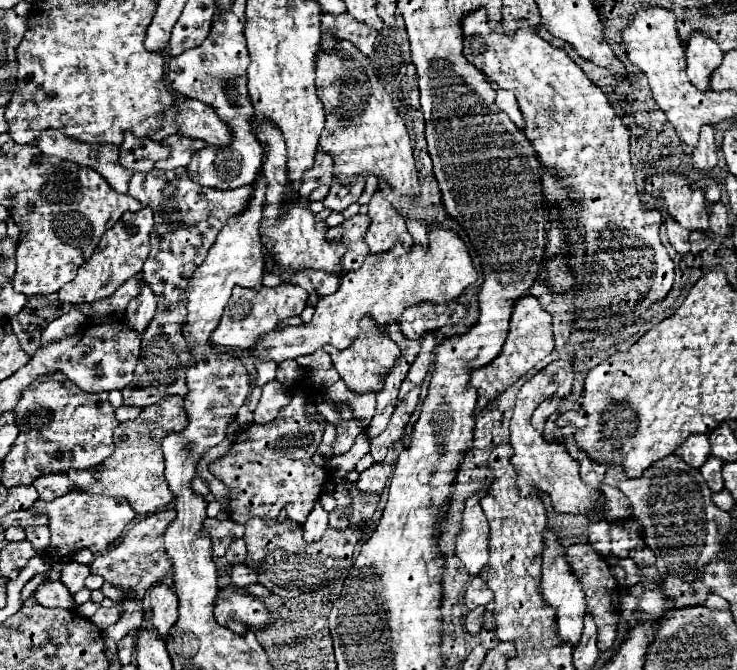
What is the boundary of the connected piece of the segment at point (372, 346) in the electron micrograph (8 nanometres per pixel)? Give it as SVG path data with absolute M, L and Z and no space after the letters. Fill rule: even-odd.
M362 319L362 339L354 341L354 347L348 347L346 351L338 351L334 347L324 347L324 351L330 353L334 369L342 377L342 381L348 385L350 391L354 393L380 393L390 369L394 367L396 359L402 355L398 345L388 337L388 335L378 335L374 327L370 327L370 319Z

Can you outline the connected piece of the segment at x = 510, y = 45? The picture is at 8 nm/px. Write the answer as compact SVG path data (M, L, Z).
M478 9L462 21L462 29L464 57L500 89L514 91L524 117L526 139L532 143L540 163L554 177L564 179L564 185L570 191L570 199L578 205L578 233L584 241L584 277L578 283L578 291L590 291L590 297L574 299L574 311L582 317L582 321L578 321L578 329L612 335L620 327L634 325L652 303L662 301L672 289L674 263L658 235L662 215L658 211L644 209L638 199L634 169L628 151L628 129L614 113L608 97L600 91L600 87L596 87L584 75L584 71L566 55L564 49L556 49L546 43L526 25L526 21L520 21L520 29L510 37L502 31L490 29L486 11Z

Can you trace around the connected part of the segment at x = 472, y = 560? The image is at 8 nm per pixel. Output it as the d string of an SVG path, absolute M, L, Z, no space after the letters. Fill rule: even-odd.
M484 485L466 501L466 509L462 513L462 533L456 537L456 555L472 575L478 575L480 569L488 563L490 527L480 507L480 499L488 495L488 491L490 485Z

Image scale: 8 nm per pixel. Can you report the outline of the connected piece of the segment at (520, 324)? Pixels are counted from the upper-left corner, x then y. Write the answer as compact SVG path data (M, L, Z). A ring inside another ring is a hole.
M526 295L526 297L518 299L518 303L514 305L514 315L510 319L508 339L504 343L502 353L498 355L498 359L494 359L494 363L490 363L478 371L472 371L470 385L478 391L478 395L486 397L486 401L494 403L500 393L504 393L510 385L514 385L520 377L524 377L532 367L536 367L536 363L540 363L552 351L554 351L552 317L550 317L550 313L546 313L542 309L542 305L536 297Z

